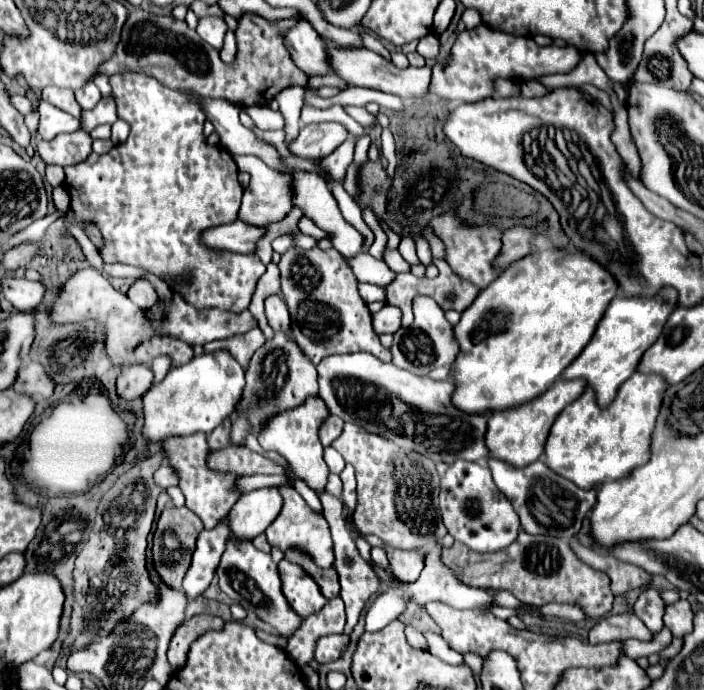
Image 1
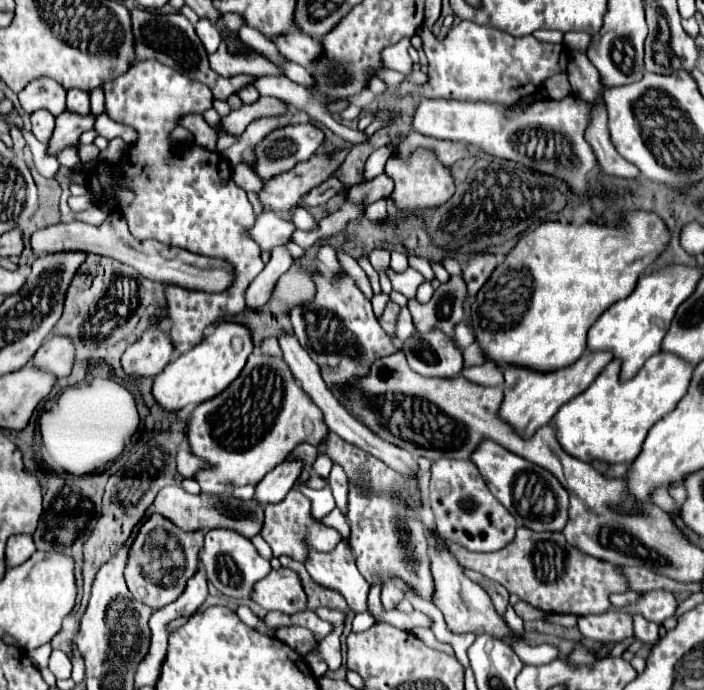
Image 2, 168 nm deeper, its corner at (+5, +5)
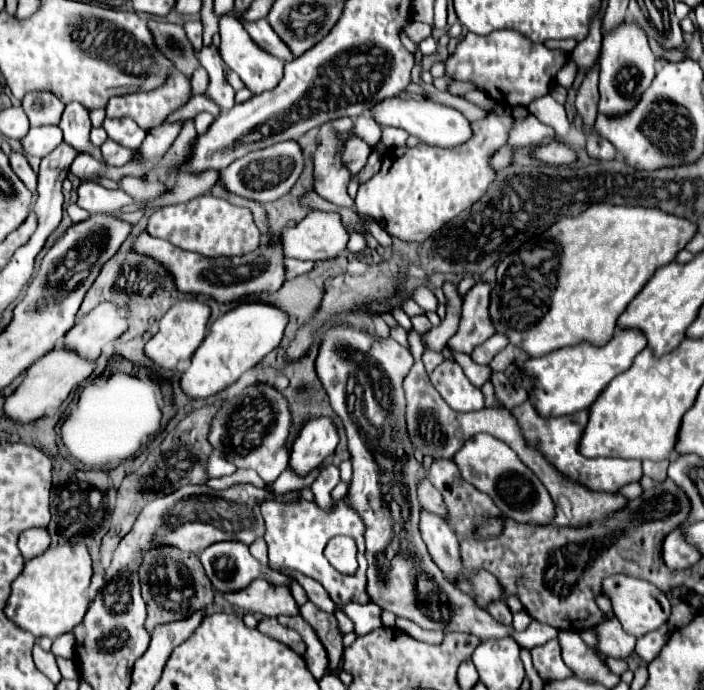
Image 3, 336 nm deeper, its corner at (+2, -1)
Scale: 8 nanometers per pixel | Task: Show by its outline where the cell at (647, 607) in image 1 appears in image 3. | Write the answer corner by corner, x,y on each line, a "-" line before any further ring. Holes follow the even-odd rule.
662,626
662,628
654,630
654,632
648,632
646,636
638,638
638,642
636,642
636,654
638,654
644,662
652,662
652,660
660,654
660,650
662,650
662,646
666,644
668,636
670,636
668,626

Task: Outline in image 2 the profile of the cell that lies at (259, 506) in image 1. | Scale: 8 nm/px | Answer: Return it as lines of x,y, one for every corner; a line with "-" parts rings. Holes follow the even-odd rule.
281,462
257,484
253,498
263,506
281,502
287,496
287,492
295,486
299,470
301,470
299,462

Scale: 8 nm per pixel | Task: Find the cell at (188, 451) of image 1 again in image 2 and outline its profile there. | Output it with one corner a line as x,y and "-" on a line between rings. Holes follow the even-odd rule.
257,350
247,358
241,374
231,382
227,390
223,390
223,394
219,394
219,398
199,404
187,418
189,452
207,462
207,468
195,472
195,480
201,484
201,492
211,496
225,496
227,484
239,488
263,480
263,476
281,464
285,454
291,452
297,444
307,442
319,446
327,432
329,430
323,422
323,414
319,414
319,406
315,406
315,402
303,394
303,388
299,382
295,382
287,362
279,356
265,356

